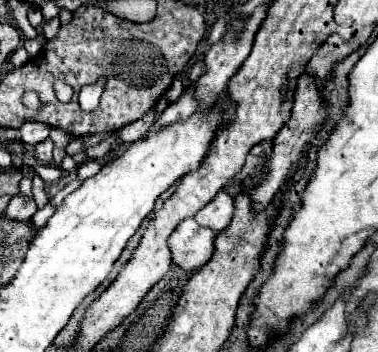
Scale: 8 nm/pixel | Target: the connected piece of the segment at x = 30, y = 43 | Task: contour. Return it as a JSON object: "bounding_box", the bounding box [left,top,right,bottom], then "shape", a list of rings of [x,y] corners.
{"bounding_box":[24,34,46,56],"shape":[[[38,34],[38,38],[32,38],[32,40],[26,38],[26,40],[24,40],[24,48],[28,50],[30,56],[36,56],[36,54],[42,50],[44,44],[46,44],[46,38],[44,38],[42,34]]]}

